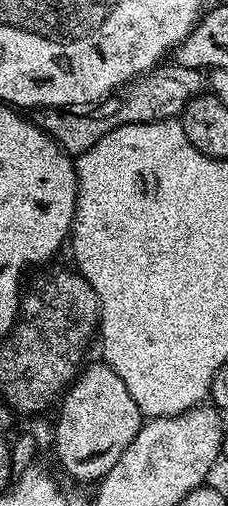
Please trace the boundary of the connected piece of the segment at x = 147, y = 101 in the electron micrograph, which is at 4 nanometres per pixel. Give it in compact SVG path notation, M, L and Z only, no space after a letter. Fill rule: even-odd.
M161 64L156 69L141 74L139 78L133 78L111 101L99 103L91 112L81 112L76 108L41 109L38 125L64 151L79 156L94 148L94 144L98 144L98 140L102 140L102 136L109 134L115 126L161 122L167 118L179 119L188 106L188 101L205 89L206 78L192 66L168 65ZM92 112L93 114L88 114Z

